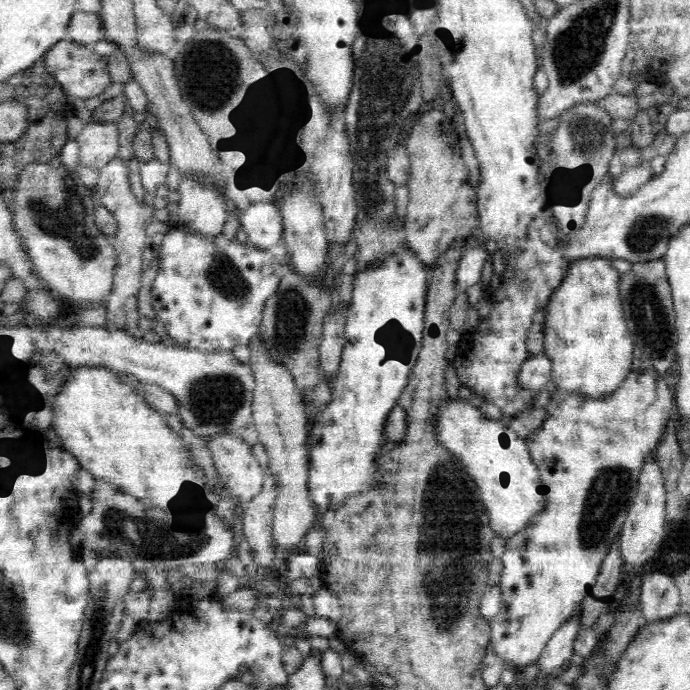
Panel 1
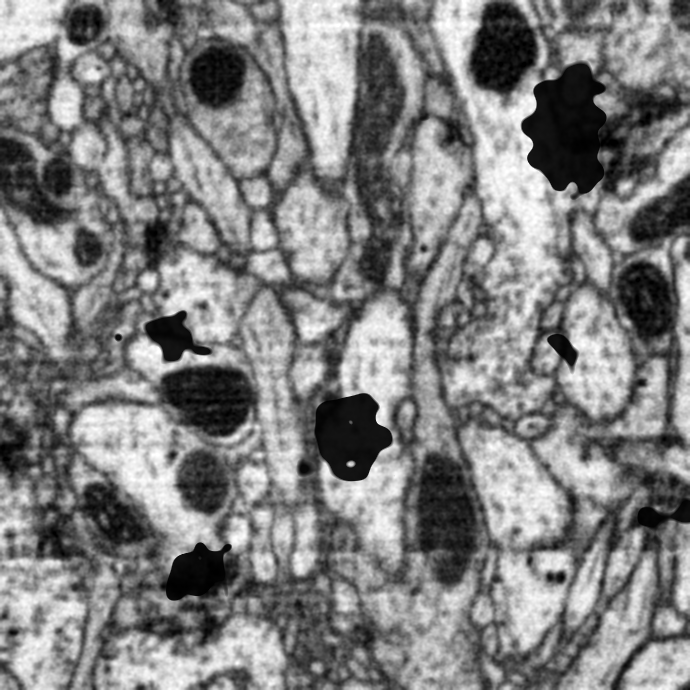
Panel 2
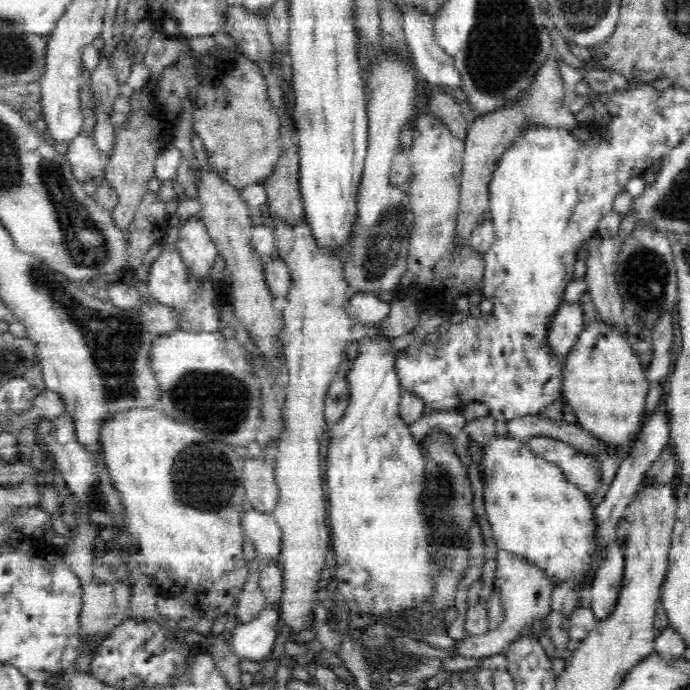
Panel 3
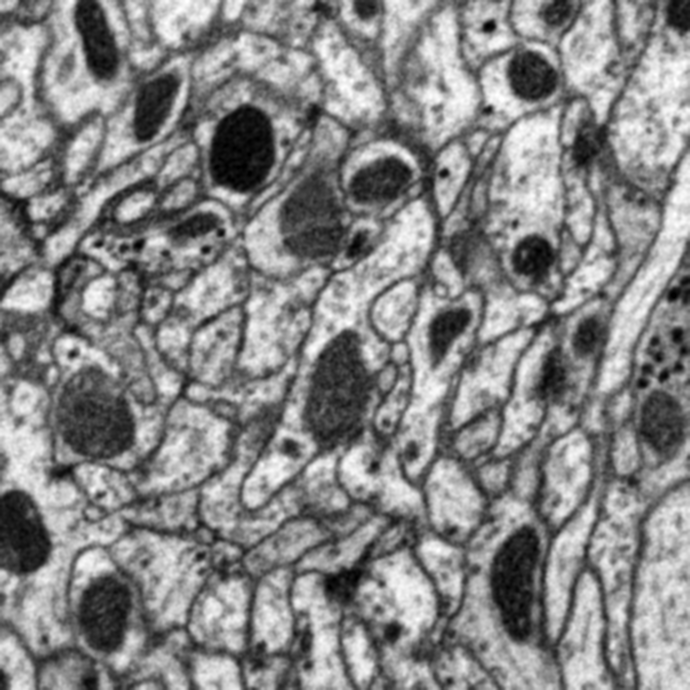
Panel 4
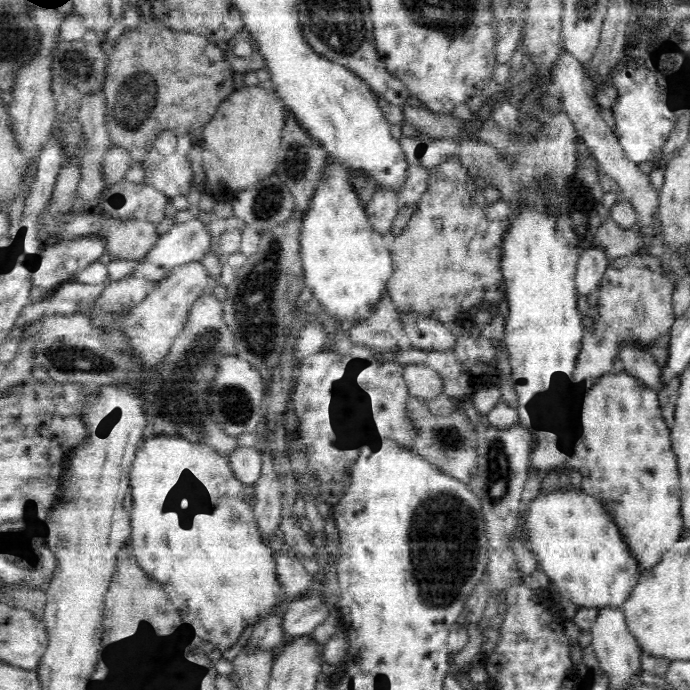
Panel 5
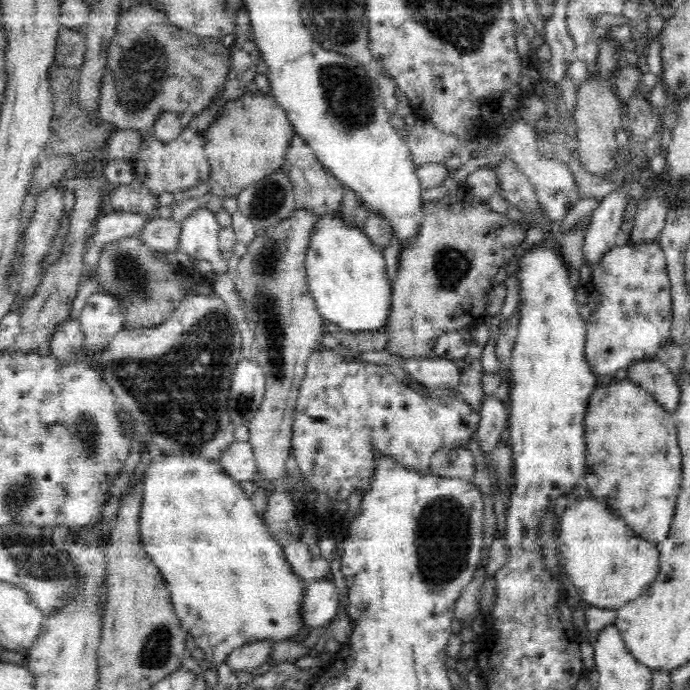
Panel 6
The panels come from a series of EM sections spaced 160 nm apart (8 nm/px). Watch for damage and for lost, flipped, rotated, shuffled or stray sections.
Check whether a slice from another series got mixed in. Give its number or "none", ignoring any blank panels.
4

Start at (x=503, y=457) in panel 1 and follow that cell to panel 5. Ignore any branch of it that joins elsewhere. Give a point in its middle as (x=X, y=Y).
(x=583, y=550)

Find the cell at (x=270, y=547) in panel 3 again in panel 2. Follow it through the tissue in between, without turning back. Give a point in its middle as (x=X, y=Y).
(x=236, y=530)

